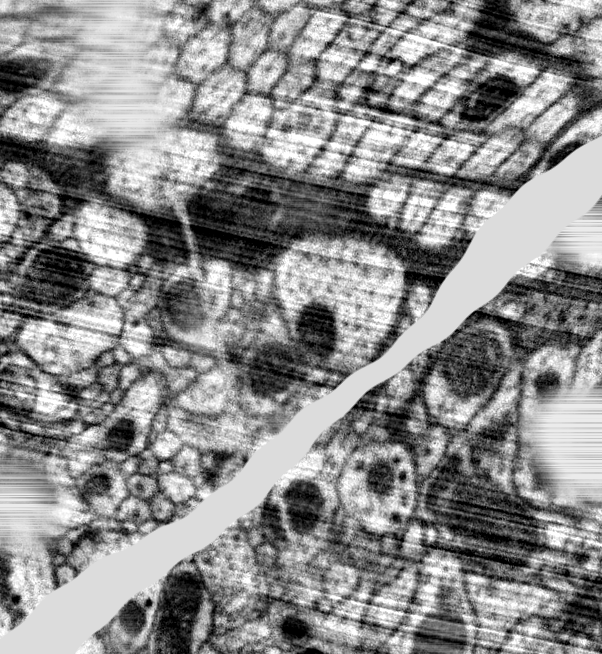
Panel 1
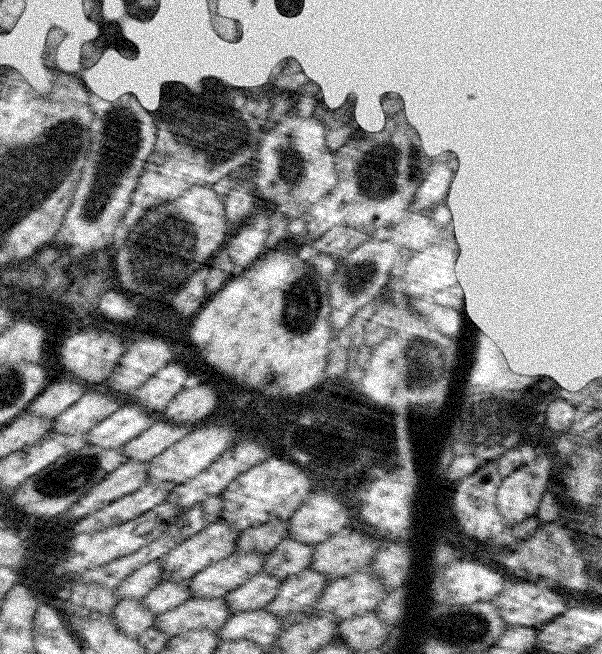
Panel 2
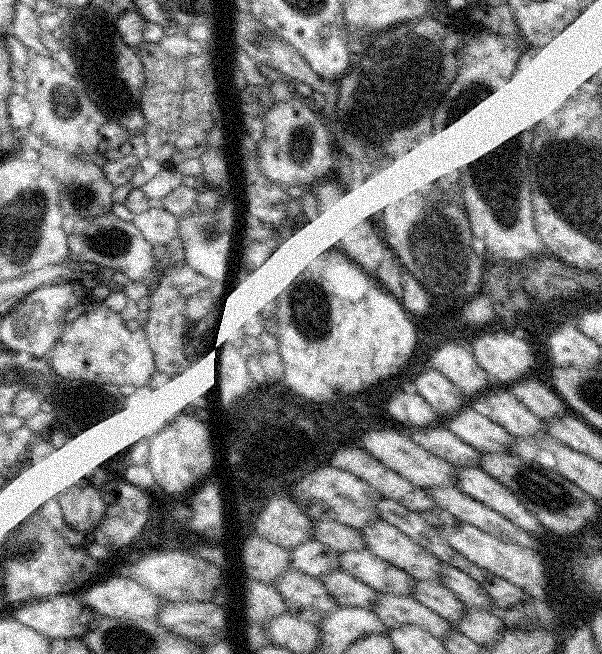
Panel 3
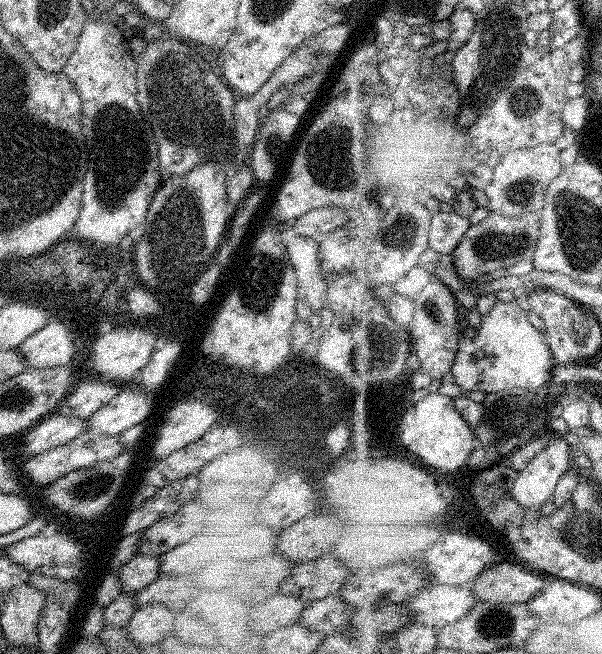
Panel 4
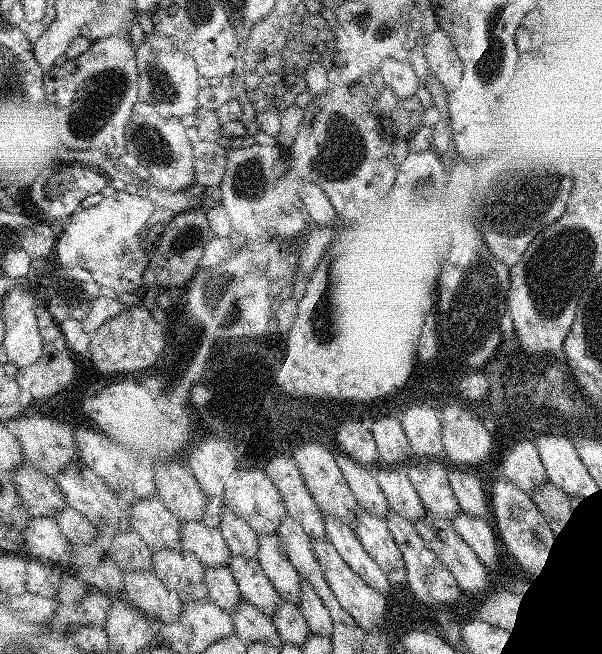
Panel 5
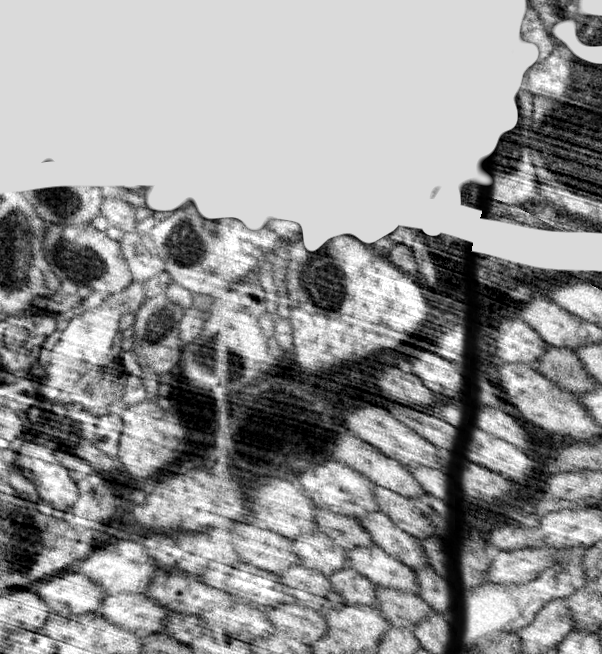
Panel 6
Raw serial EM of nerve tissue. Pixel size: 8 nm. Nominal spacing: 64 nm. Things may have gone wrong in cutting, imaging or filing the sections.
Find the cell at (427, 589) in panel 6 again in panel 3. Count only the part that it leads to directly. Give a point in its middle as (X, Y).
(435, 597)

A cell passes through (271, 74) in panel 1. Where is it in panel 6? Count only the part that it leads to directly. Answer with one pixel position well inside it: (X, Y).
(318, 553)

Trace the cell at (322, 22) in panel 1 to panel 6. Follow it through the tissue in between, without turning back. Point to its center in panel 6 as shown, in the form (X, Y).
(385, 573)

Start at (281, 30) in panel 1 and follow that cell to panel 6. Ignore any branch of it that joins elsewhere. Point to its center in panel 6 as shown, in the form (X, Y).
(358, 591)

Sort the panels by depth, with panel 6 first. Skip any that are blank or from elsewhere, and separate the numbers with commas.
6, 5, 4, 3, 2, 1

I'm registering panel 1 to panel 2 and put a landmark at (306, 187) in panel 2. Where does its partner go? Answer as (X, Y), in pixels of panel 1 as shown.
(367, 469)

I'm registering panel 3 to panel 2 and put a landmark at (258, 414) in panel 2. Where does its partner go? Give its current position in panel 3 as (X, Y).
(351, 424)

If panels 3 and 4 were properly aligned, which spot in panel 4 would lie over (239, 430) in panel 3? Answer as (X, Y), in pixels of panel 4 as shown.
(330, 412)

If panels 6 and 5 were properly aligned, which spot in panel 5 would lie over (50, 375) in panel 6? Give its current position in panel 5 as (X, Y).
(76, 232)

